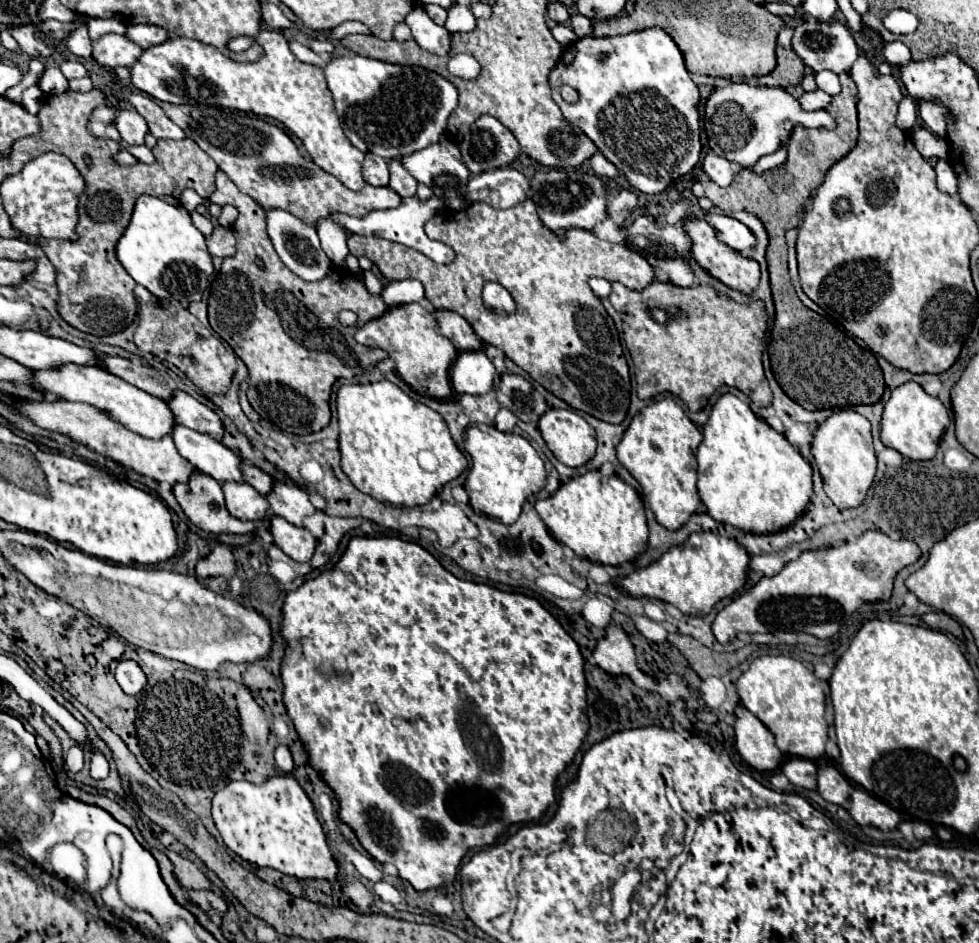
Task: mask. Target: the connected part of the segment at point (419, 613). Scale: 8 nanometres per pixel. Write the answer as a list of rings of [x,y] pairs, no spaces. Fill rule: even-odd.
[[[352,537],[336,567],[322,571],[318,577],[308,579],[300,589],[288,593],[282,615],[284,625],[280,635],[288,641],[282,667],[284,705],[300,739],[304,739],[304,747],[308,747],[312,767],[320,771],[336,791],[342,805],[340,819],[358,831],[358,839],[366,851],[382,865],[396,867],[398,875],[416,891],[454,881],[468,849],[492,845],[512,823],[540,819],[554,801],[554,783],[574,759],[588,733],[586,679],[584,659],[576,641],[536,599],[522,593],[506,593],[482,583],[462,581],[440,567],[438,559],[418,543],[402,541],[398,537]],[[322,721],[328,721],[328,727],[324,727]]]

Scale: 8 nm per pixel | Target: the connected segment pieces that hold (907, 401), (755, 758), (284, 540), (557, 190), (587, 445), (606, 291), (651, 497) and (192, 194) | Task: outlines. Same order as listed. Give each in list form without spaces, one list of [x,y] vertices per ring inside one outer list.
[[[908,381],[892,391],[892,397],[884,407],[880,439],[886,447],[896,449],[898,453],[902,453],[908,459],[926,461],[936,455],[938,443],[948,425],[950,425],[950,415],[948,415],[946,407],[942,405],[942,401],[928,395],[922,389],[922,385],[918,385],[916,381]]]
[[[742,709],[742,715],[736,719],[734,733],[736,749],[748,765],[758,771],[776,771],[782,765],[784,755],[776,747],[774,735],[750,711]]]
[[[274,517],[270,533],[274,535],[274,543],[296,563],[306,563],[312,559],[314,549],[318,545],[318,539],[300,527],[292,527],[286,519]]]
[[[552,169],[538,171],[532,177],[532,201],[538,207],[538,217],[542,225],[552,231],[558,239],[564,239],[570,229],[594,229],[594,225],[606,219],[608,193],[604,181],[596,175],[582,175],[578,171]]]
[[[548,409],[538,429],[548,449],[568,467],[582,467],[596,453],[596,431],[576,411]]]
[[[592,277],[592,279],[590,279],[590,287],[592,287],[592,291],[602,299],[602,297],[610,295],[612,283],[606,281],[606,279],[602,279],[602,277]]]
[[[667,397],[644,407],[630,423],[620,441],[618,459],[628,473],[640,483],[644,501],[648,501],[660,525],[676,531],[680,529],[700,507],[700,495],[696,487],[696,453],[702,443],[702,433],[686,417],[681,404],[674,397]]]
[[[185,189],[181,195],[181,205],[189,212],[196,209],[199,204],[202,204],[204,199],[200,197],[193,189]]]

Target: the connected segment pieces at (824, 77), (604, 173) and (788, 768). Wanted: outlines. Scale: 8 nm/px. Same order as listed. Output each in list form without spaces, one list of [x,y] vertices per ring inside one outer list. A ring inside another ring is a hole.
[[[820,71],[816,73],[816,83],[818,83],[818,89],[830,93],[830,95],[838,95],[842,85],[840,85],[840,77],[834,73],[834,71]]]
[[[594,153],[590,157],[590,167],[600,177],[618,177],[618,169],[612,163],[608,163],[608,159],[604,159],[604,155],[600,155],[600,153]]]
[[[792,757],[780,769],[790,779],[790,783],[794,783],[798,787],[804,787],[804,789],[816,789],[818,787],[818,781],[816,781],[818,767],[810,759]]]

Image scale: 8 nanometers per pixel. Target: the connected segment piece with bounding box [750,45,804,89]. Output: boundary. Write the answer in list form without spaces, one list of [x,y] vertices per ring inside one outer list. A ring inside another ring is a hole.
[[[782,45],[776,47],[776,57],[778,57],[778,65],[770,75],[764,77],[754,77],[750,79],[752,85],[760,85],[760,87],[796,87],[800,83],[800,79],[804,77],[804,63],[802,59],[794,53],[784,49]]]

